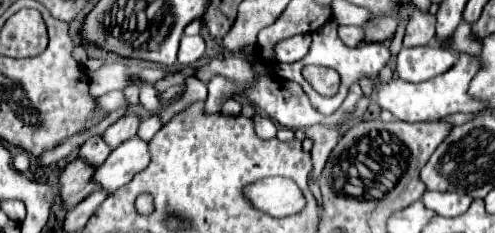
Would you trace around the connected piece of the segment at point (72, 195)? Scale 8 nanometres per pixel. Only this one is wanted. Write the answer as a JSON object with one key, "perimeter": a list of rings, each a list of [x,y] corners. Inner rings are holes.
{"perimeter":[[[74,159],[66,165],[64,173],[58,179],[62,201],[68,207],[78,205],[82,199],[86,199],[92,191],[98,189],[98,185],[92,185],[92,177],[96,173],[94,165],[88,165],[84,159]]]}

